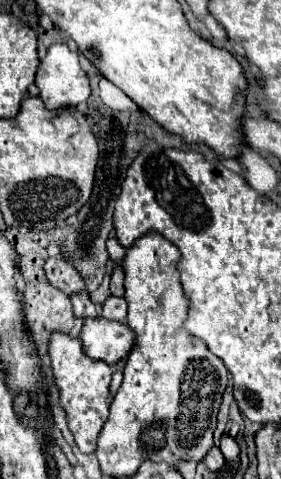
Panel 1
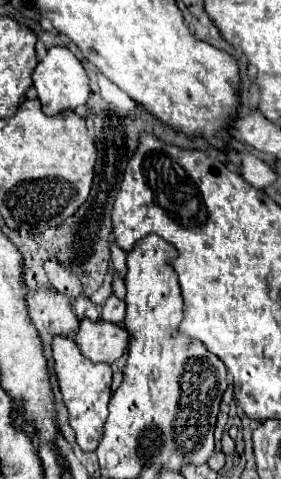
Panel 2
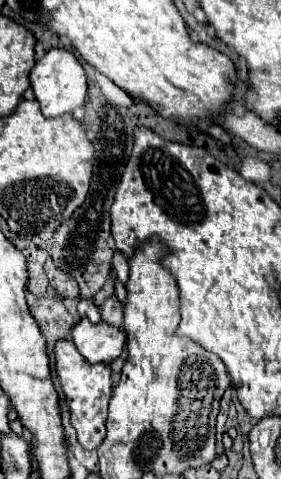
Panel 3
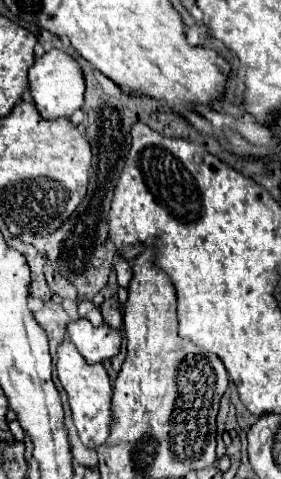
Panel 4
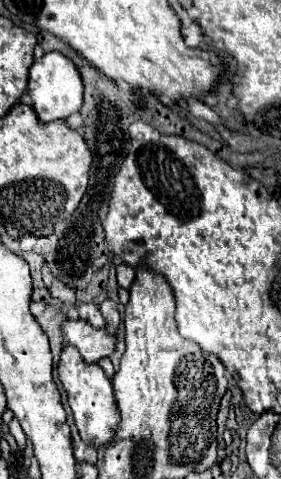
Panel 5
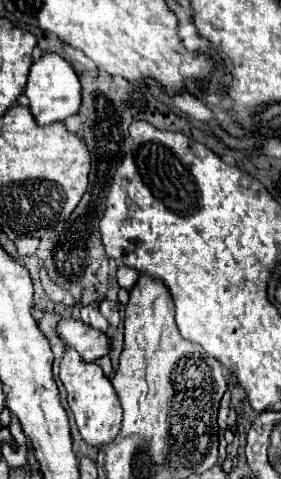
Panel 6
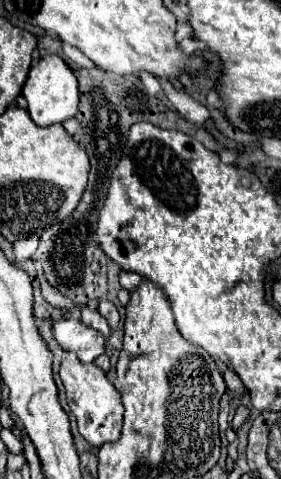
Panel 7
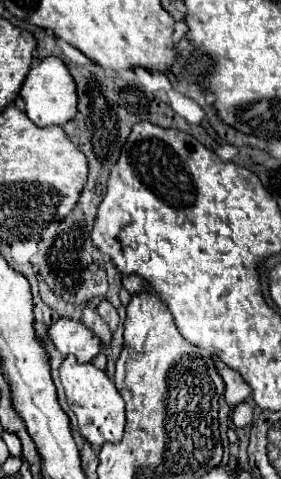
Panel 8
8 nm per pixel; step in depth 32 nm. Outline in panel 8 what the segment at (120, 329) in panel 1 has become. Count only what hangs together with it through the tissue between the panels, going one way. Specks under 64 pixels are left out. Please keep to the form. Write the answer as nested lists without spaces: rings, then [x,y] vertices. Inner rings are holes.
[[[58,318],[48,328],[48,338],[56,346],[56,350],[64,356],[74,354],[80,364],[90,362],[94,356],[98,356],[102,344],[84,328],[82,322],[70,320],[70,318]]]

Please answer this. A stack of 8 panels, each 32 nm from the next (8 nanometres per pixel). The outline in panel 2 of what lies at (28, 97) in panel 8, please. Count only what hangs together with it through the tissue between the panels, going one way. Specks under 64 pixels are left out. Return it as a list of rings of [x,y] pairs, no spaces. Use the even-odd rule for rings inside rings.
[[[52,46],[48,50],[48,54],[34,68],[32,84],[36,88],[38,100],[42,102],[42,112],[46,116],[58,116],[62,112],[76,110],[78,106],[86,104],[86,100],[90,96],[88,76],[84,72],[80,60],[76,58],[76,54],[70,48],[66,48],[66,46]]]

